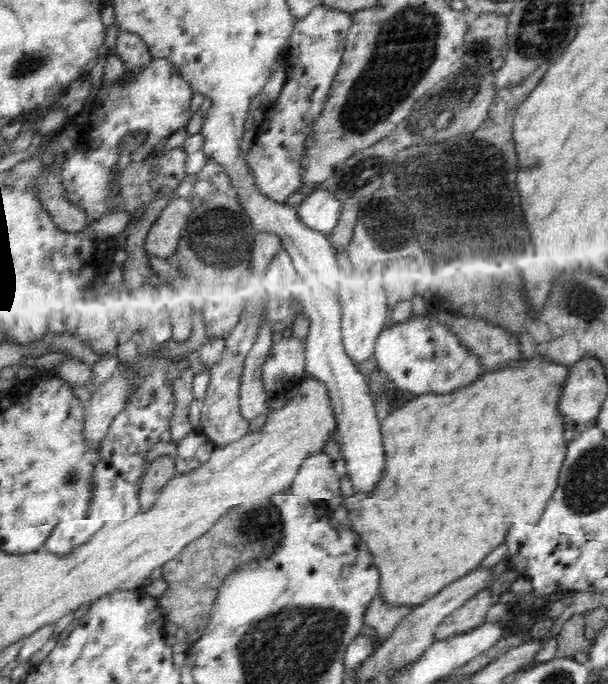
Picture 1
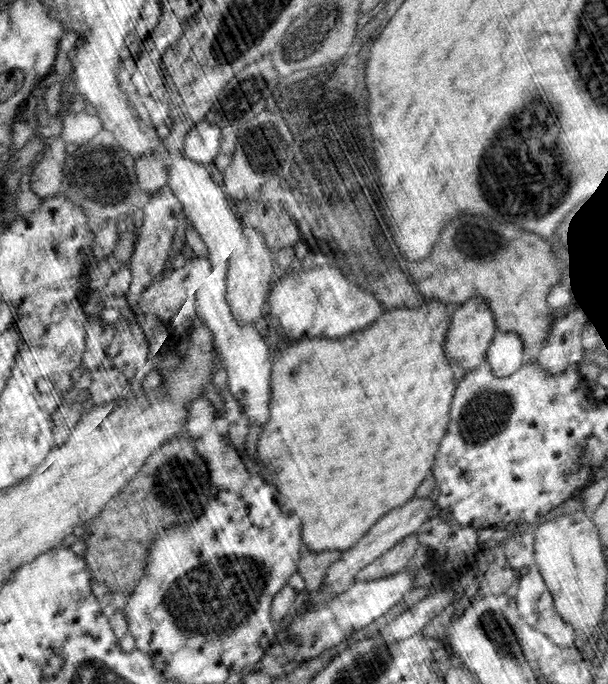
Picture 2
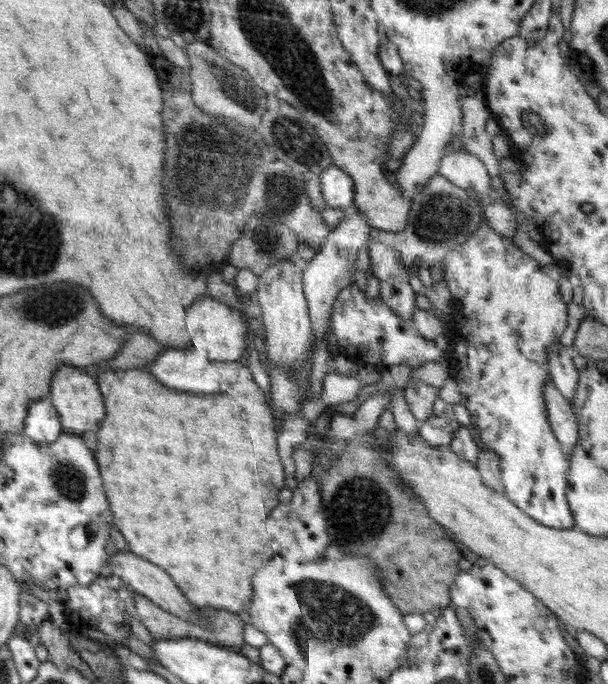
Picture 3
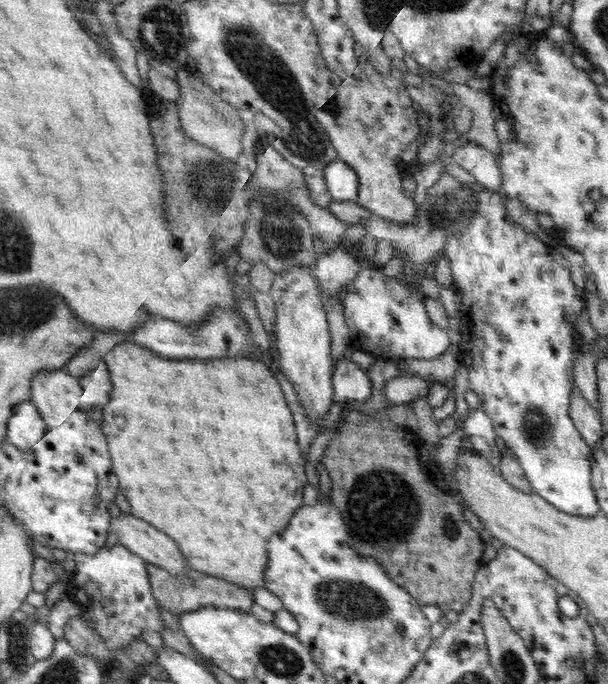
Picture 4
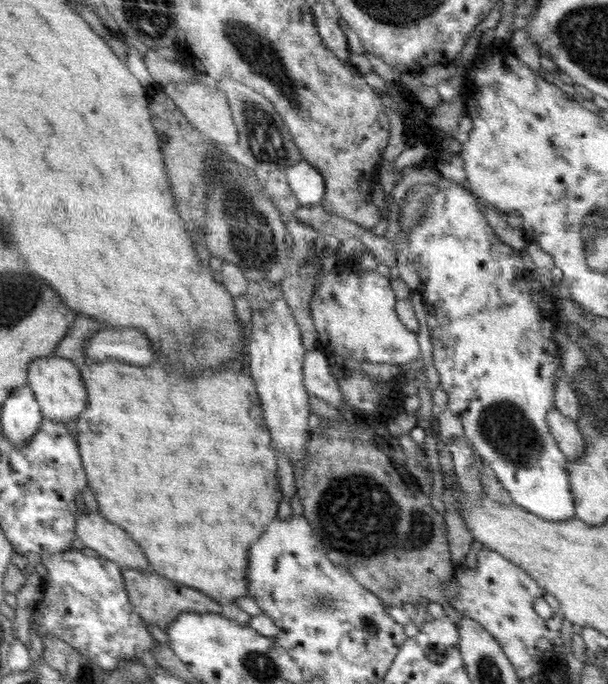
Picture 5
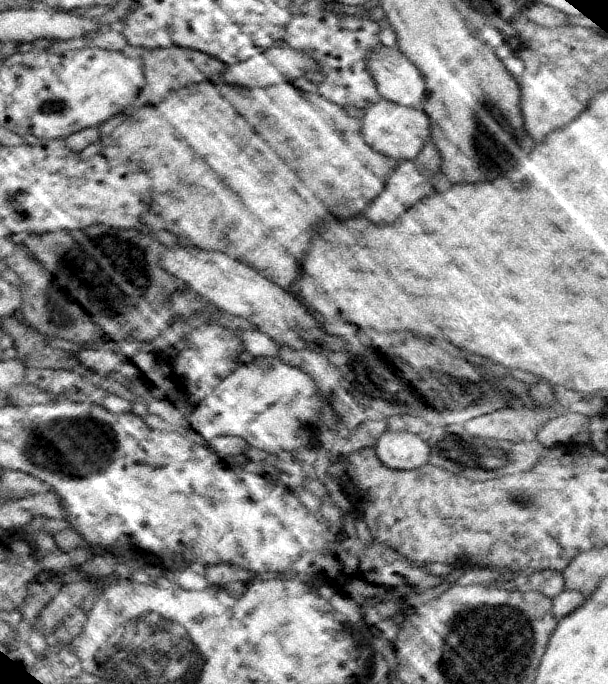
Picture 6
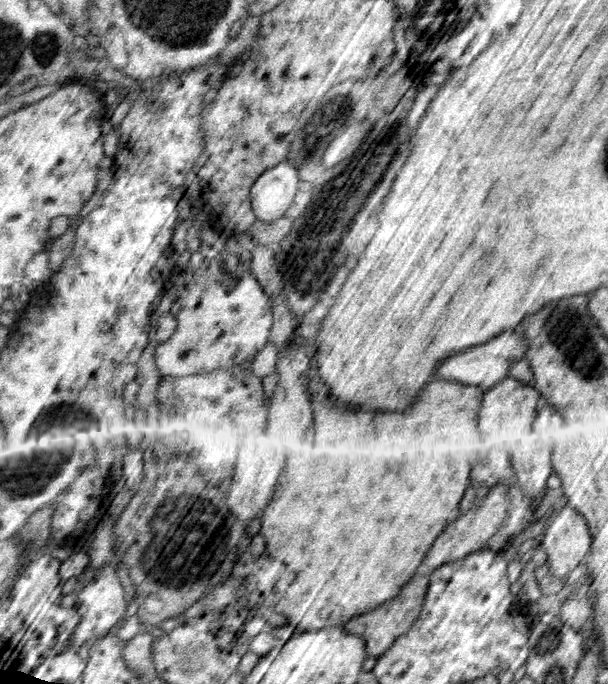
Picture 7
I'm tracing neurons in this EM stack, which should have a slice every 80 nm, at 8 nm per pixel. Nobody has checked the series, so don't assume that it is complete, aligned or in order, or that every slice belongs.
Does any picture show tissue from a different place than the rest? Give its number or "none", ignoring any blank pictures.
none

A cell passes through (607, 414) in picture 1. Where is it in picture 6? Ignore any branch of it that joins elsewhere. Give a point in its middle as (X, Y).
(397, 80)

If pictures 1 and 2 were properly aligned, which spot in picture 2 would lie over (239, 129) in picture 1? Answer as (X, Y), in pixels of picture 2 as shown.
(113, 63)

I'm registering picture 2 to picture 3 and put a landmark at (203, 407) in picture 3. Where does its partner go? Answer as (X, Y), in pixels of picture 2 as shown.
(341, 350)

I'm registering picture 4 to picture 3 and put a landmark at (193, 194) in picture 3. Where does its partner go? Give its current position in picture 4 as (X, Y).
(179, 218)

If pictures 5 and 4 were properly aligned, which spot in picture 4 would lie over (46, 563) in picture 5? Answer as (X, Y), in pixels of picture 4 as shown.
(72, 557)

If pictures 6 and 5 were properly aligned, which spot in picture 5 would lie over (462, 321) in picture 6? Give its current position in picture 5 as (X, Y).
(163, 219)

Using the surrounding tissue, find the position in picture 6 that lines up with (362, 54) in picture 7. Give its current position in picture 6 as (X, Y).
(566, 473)

